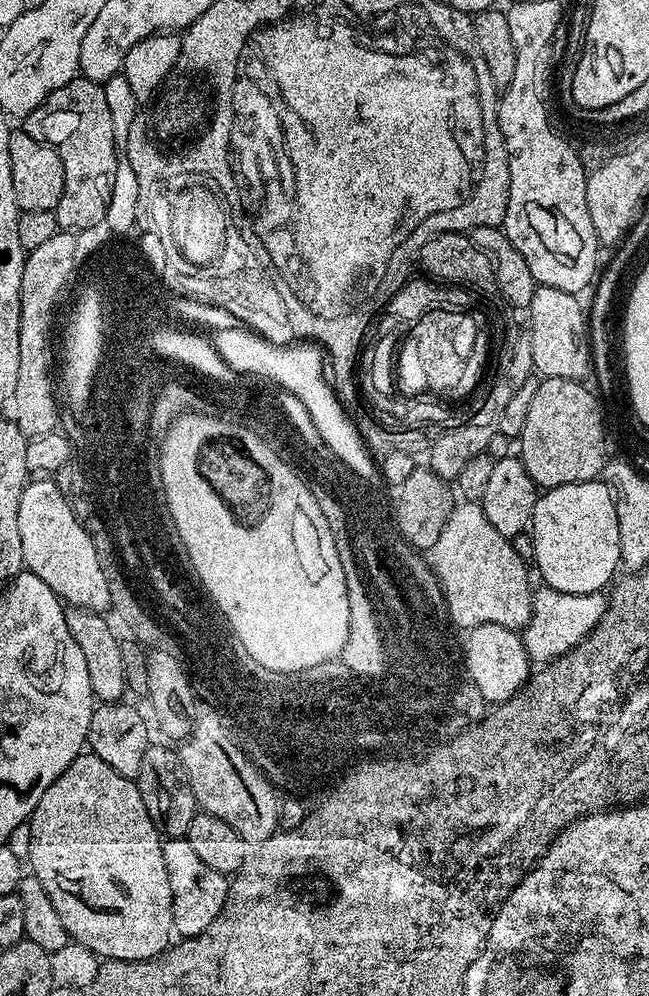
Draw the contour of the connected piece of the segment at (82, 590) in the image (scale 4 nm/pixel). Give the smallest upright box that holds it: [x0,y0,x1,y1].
[18,478,112,613]

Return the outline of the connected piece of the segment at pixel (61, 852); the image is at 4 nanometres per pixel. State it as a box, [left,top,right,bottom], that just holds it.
[27,750,173,960]

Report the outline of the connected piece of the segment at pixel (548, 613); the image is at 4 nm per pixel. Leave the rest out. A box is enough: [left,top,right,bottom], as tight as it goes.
[522,586,608,666]

